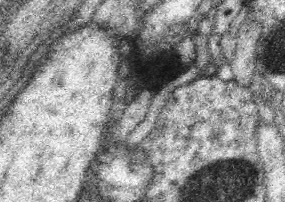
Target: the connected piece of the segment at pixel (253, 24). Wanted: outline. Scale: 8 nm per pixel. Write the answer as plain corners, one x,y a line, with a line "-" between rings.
247,18
243,21
235,36
237,42
234,59
230,62
232,71
234,72
234,81
242,87
250,86
251,74
256,70
257,46
259,46
259,38
263,34
262,24
260,20

